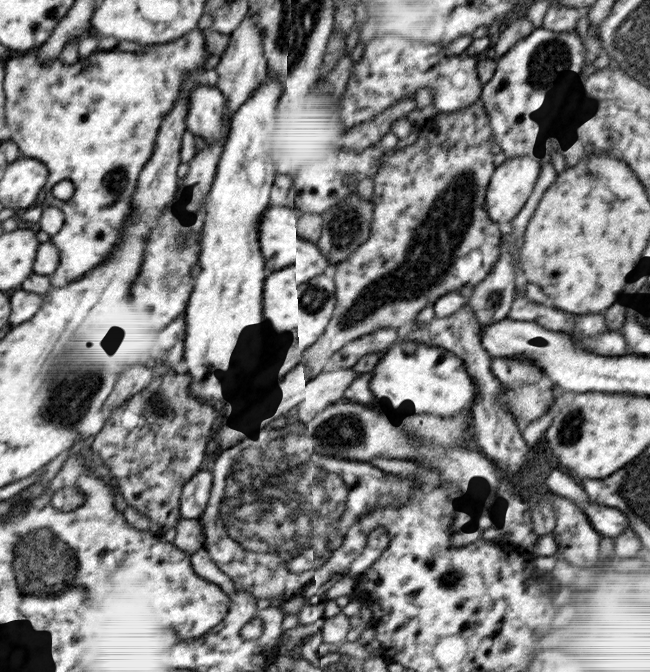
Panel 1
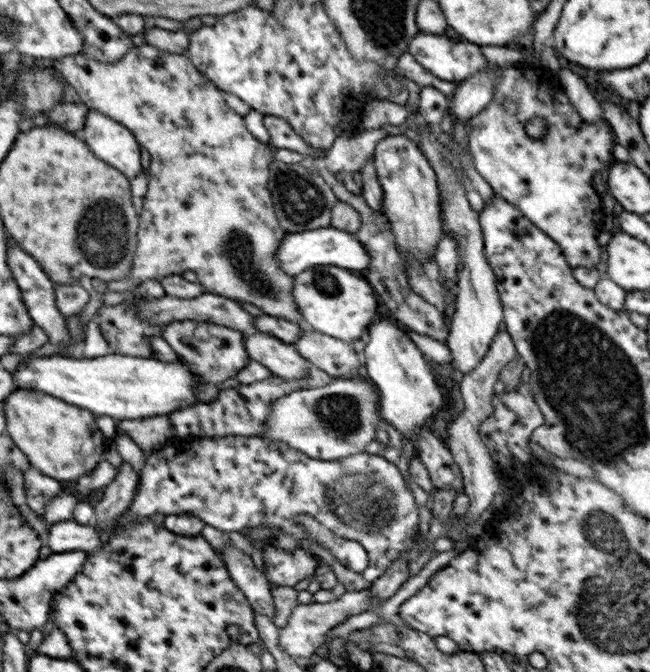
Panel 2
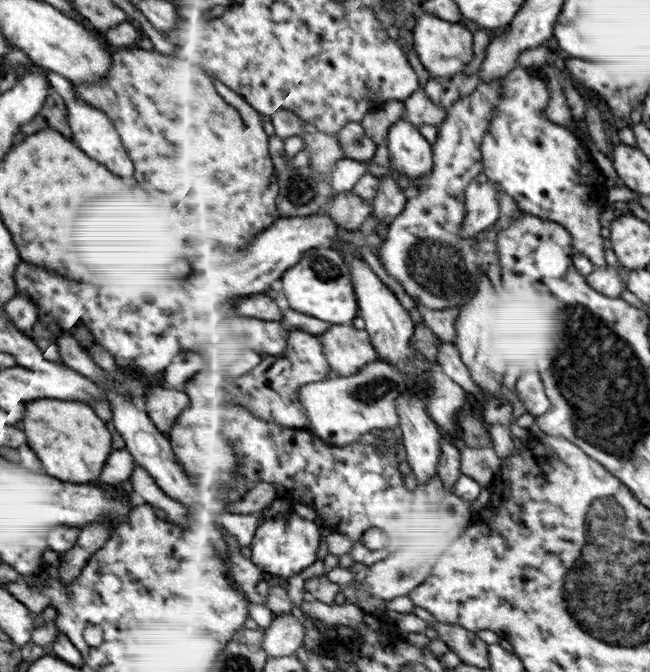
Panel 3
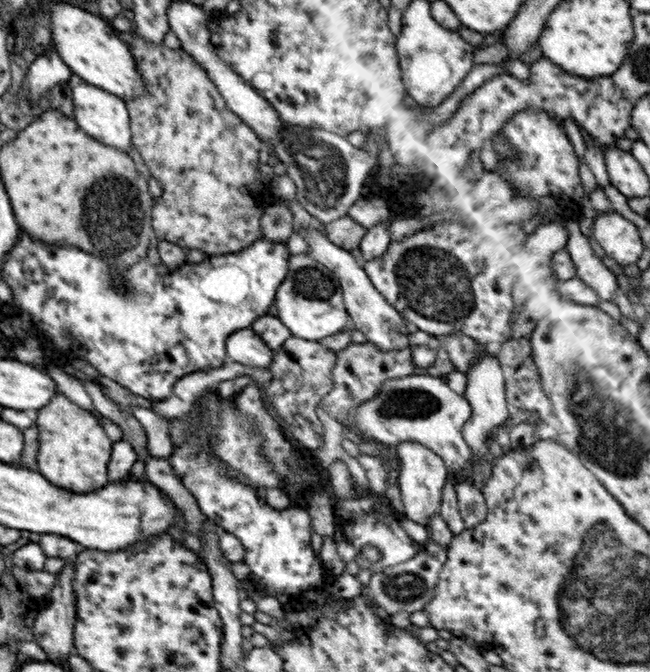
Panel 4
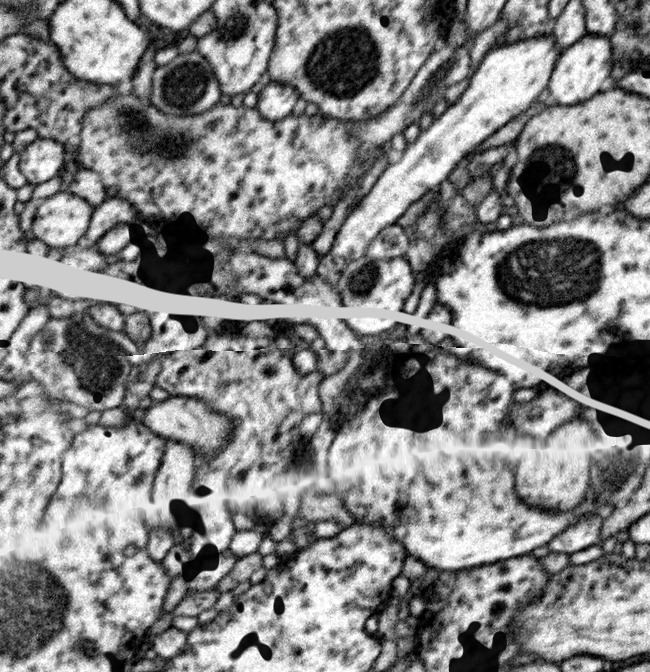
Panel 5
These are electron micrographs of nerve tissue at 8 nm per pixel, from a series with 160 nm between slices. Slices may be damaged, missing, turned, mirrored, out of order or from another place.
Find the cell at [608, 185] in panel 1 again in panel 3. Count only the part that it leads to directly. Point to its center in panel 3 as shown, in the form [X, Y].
[67, 213]

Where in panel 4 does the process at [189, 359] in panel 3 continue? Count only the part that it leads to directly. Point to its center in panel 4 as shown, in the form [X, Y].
[190, 388]

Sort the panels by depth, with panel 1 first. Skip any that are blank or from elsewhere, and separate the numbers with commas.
1, 2, 3, 4, 5

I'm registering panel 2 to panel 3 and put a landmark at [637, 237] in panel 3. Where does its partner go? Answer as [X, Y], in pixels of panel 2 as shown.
[632, 249]

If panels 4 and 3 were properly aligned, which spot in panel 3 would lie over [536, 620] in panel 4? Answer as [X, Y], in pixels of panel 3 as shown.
[538, 603]

